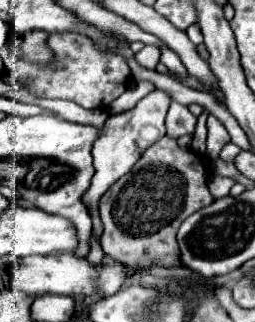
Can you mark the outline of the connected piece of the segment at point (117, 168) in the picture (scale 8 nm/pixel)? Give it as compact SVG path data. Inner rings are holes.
M153 90L143 100L137 102L135 108L111 114L105 122L105 126L99 132L99 138L93 142L93 164L95 164L95 176L91 180L91 188L85 194L85 204L97 204L99 198L109 190L109 186L119 180L131 166L141 158L141 152L147 150L151 144L155 144L159 138L165 136L165 114L171 104L171 96L163 90Z

